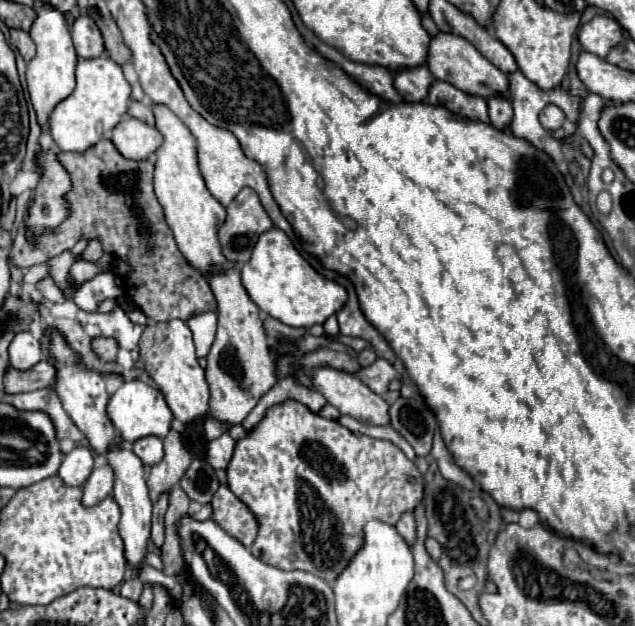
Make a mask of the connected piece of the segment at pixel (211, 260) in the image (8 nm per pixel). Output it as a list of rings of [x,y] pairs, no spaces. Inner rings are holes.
[[[152,103],[150,105],[156,117],[156,129],[162,133],[164,143],[156,149],[154,161],[154,191],[164,209],[166,223],[170,225],[178,249],[184,253],[186,261],[194,265],[200,273],[206,271],[224,271],[234,267],[220,249],[218,243],[218,225],[224,223],[226,209],[212,197],[208,191],[200,167],[198,167],[198,153],[196,153],[196,139],[190,129],[164,105]]]

